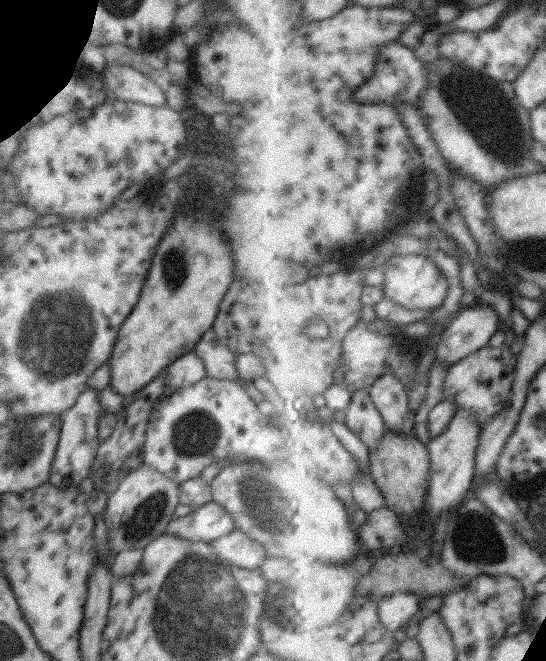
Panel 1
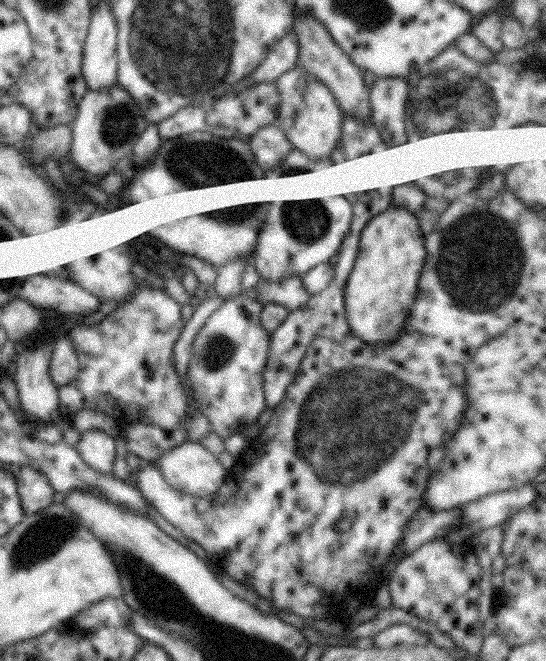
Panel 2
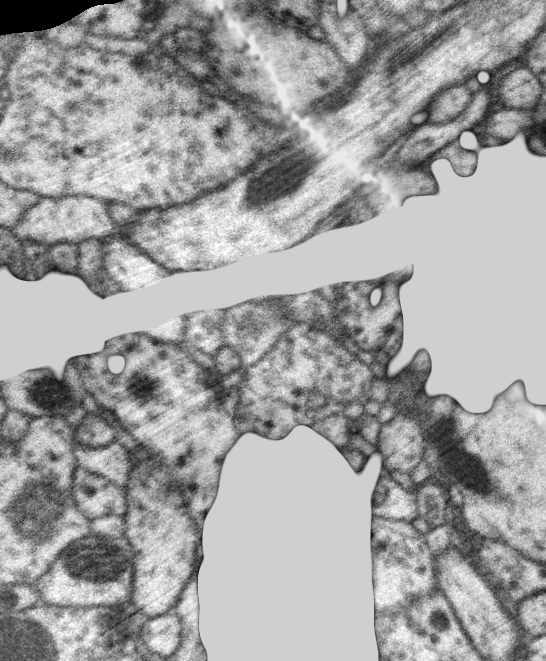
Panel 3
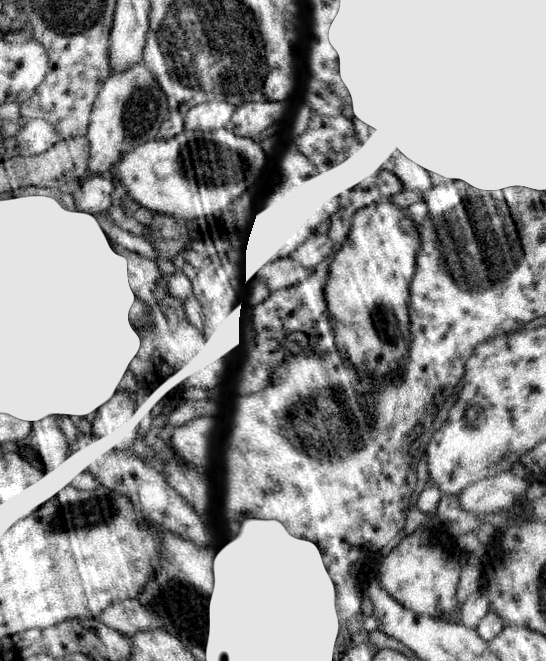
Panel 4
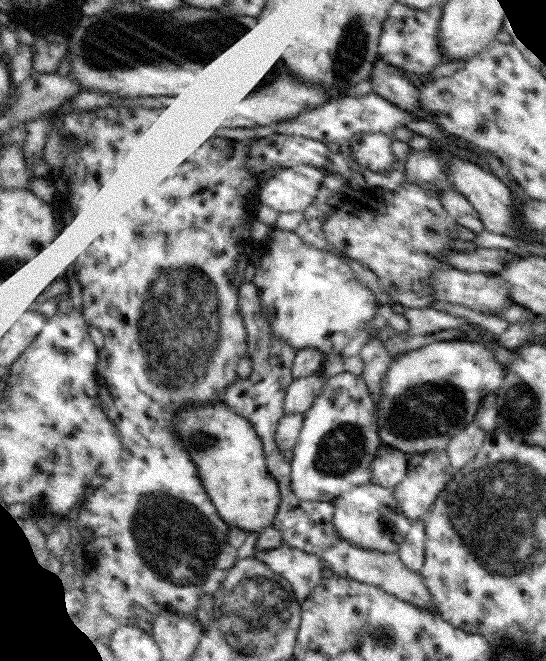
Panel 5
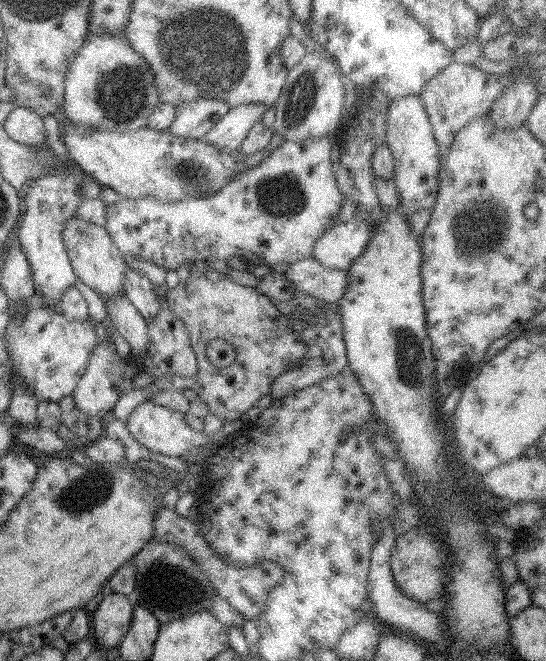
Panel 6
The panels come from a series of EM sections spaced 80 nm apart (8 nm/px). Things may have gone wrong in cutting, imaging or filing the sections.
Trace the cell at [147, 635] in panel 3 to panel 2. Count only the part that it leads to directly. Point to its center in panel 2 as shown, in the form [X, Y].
[11, 124]

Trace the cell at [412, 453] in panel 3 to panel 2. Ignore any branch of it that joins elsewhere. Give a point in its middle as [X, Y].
[191, 469]

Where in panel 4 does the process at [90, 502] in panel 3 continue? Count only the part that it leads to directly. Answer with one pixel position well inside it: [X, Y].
[209, 117]

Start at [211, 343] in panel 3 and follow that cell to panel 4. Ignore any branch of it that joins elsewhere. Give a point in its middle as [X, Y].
[282, 273]

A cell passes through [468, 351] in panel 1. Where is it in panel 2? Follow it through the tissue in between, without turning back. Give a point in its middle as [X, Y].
[95, 449]

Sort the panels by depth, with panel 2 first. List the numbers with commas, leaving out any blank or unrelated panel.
2, 5, 4, 1, 6, 3

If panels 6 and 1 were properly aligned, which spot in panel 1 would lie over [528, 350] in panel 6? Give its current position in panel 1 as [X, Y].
[65, 194]

